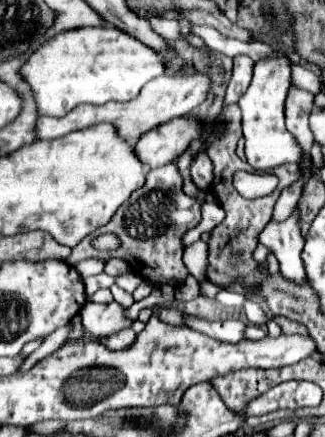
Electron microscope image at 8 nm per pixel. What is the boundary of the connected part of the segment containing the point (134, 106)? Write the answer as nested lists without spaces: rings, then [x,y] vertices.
[[[173,73],[173,75],[161,75],[153,81],[149,81],[137,99],[127,101],[127,103],[105,103],[105,105],[79,105],[65,117],[39,117],[37,119],[37,137],[39,139],[57,139],[63,137],[65,133],[85,129],[89,125],[97,123],[111,123],[117,127],[119,135],[131,143],[135,143],[143,133],[149,129],[171,121],[173,117],[181,117],[191,113],[197,105],[201,105],[207,99],[211,87],[211,79],[205,73]]]

